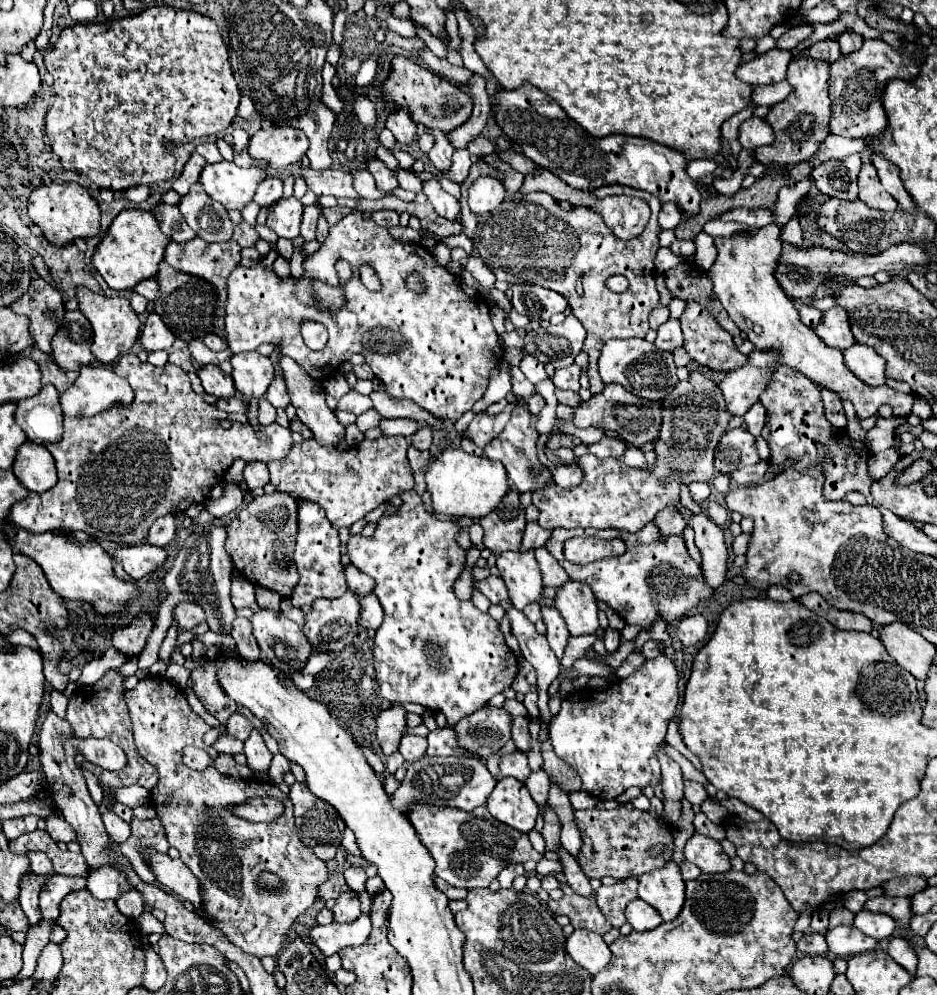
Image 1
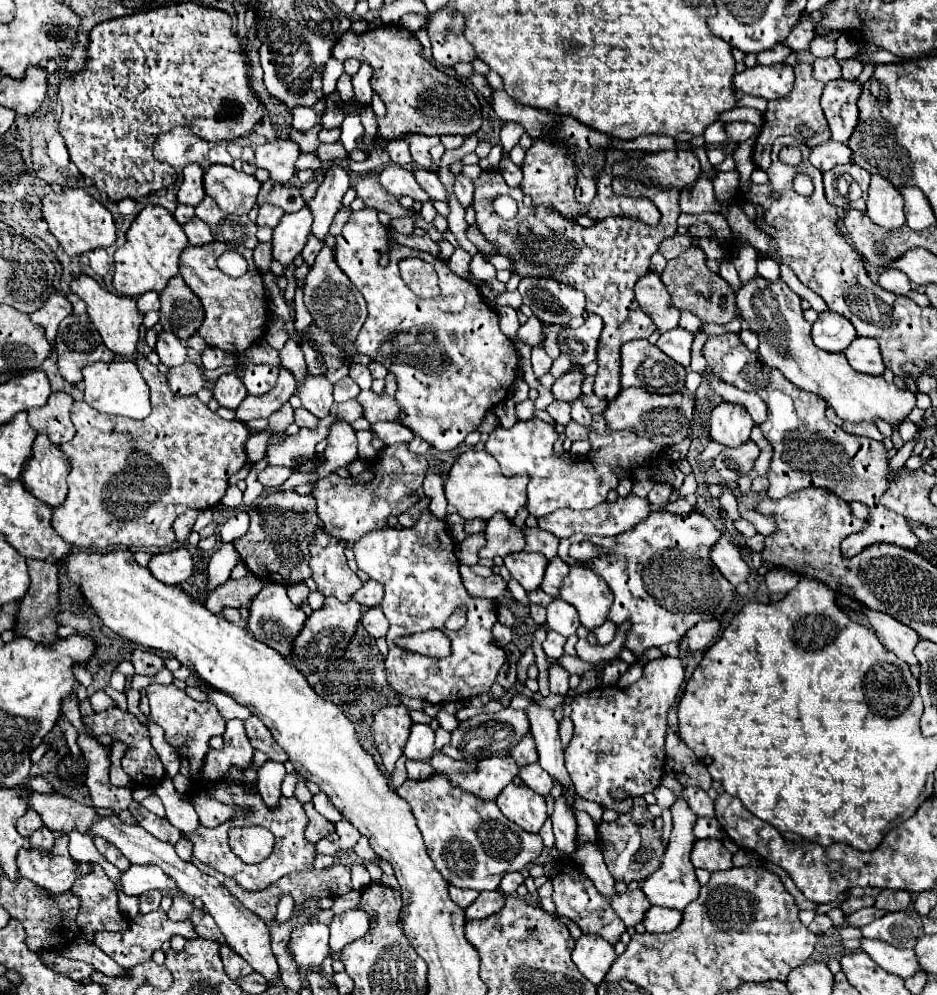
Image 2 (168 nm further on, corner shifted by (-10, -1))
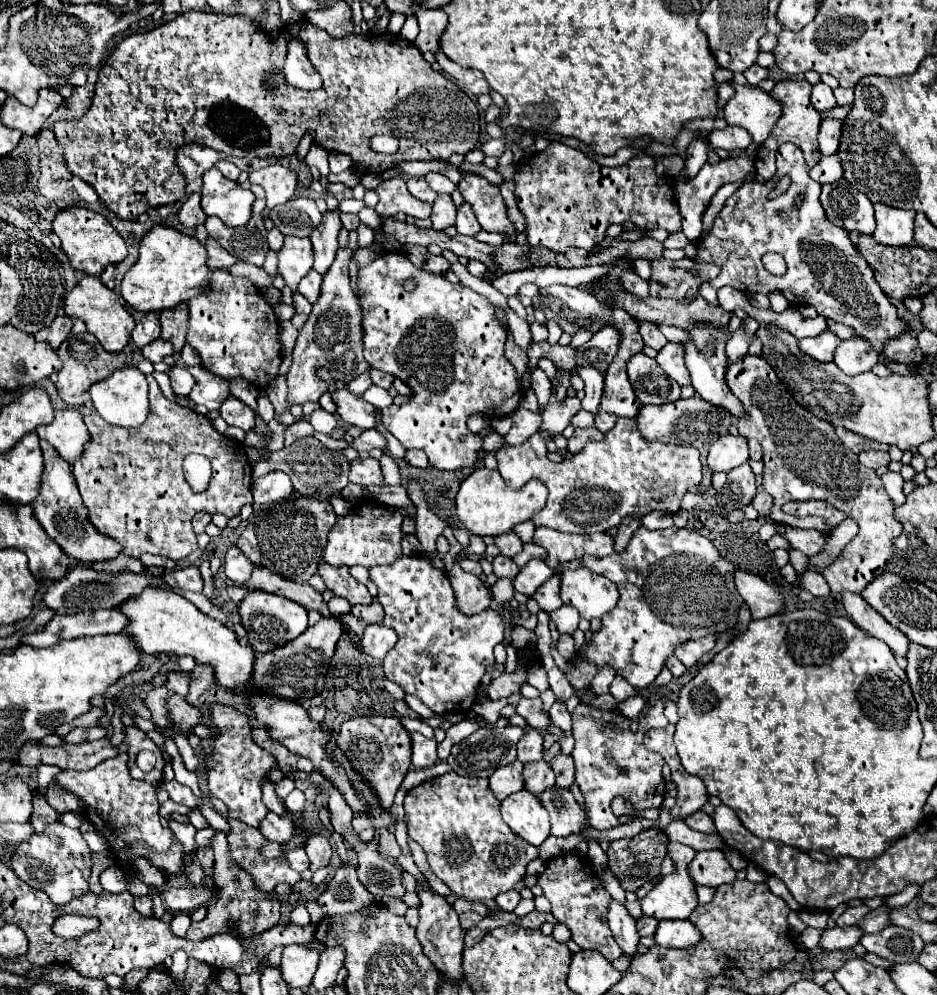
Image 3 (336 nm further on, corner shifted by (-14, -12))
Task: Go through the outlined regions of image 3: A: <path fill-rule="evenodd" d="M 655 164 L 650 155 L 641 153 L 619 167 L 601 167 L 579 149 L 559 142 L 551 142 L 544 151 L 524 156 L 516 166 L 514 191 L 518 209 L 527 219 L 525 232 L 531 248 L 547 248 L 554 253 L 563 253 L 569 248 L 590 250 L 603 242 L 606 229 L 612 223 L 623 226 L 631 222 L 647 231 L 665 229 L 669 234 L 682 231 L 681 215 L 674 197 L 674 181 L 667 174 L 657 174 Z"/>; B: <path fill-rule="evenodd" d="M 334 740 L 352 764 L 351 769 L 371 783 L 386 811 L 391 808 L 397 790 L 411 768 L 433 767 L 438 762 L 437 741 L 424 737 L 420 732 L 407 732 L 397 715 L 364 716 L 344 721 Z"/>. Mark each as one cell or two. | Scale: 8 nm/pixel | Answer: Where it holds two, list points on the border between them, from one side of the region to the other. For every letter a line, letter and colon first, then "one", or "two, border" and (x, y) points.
A: one
B: two, border (410, 733), (411, 750), (411, 767)

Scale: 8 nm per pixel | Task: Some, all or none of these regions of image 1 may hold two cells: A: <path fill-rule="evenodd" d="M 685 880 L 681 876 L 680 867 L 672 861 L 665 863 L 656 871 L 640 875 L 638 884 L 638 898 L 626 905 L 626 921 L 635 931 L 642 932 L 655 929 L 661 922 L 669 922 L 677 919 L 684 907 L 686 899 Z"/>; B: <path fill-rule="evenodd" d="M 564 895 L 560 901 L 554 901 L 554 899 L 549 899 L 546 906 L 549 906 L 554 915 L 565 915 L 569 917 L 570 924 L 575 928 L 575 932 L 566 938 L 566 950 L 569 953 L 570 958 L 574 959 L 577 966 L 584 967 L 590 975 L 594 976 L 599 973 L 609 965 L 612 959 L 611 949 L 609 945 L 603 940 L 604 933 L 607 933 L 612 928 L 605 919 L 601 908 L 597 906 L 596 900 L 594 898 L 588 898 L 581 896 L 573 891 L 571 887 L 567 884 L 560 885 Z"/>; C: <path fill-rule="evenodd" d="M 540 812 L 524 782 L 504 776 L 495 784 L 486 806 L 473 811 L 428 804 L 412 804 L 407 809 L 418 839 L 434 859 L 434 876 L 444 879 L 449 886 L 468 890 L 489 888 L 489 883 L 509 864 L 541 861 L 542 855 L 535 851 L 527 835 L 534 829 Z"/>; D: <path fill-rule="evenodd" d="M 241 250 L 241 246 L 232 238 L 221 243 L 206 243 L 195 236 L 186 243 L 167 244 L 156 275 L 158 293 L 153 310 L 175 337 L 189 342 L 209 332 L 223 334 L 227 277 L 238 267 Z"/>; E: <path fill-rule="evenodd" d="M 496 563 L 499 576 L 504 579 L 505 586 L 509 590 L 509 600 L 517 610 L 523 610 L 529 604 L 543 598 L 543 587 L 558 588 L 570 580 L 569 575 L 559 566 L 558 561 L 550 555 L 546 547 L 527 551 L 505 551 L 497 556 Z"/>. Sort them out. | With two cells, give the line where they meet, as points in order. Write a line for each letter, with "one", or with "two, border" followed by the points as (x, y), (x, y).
A: two, border (638, 898), (648, 903), (657, 912), (662, 921)
B: two, border (575, 930), (577, 928), (585, 928), (602, 935)
C: two, border (486, 806), (498, 820), (526, 834)
D: two, border (163, 260), (182, 272), (204, 278), (213, 288), (217, 298), (217, 319), (212, 331)
E: two, border (534, 550), (534, 556), (538, 563), (544, 586)

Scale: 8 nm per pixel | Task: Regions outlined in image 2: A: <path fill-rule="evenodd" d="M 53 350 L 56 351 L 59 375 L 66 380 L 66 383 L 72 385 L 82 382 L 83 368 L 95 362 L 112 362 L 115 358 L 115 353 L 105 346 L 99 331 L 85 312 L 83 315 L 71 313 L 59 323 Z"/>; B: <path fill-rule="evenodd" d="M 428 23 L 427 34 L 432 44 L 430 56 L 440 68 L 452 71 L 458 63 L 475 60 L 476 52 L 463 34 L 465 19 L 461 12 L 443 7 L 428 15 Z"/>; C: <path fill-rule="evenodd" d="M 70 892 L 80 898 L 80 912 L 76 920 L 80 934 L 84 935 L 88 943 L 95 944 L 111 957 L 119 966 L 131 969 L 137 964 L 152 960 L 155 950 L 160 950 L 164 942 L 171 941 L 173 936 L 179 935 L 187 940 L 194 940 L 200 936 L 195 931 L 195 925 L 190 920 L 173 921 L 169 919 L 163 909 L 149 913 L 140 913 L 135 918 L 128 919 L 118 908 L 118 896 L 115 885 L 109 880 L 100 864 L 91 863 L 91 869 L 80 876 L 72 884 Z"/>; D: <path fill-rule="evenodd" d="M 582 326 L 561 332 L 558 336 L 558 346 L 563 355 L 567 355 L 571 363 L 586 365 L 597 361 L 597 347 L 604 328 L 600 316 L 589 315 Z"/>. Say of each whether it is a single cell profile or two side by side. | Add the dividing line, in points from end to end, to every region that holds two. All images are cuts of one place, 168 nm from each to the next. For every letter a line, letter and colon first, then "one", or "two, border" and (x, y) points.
A: one
B: one
C: two, border (129, 919), (128, 925), (124, 930), (98, 930), (93, 935), (92, 942)
D: one

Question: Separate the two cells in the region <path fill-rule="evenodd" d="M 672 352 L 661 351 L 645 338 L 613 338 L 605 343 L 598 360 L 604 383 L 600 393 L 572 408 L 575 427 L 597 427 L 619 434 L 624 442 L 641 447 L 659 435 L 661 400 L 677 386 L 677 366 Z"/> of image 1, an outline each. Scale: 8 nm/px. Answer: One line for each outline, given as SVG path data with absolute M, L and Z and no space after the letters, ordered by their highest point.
M613 338L600 353L599 376L604 384L617 383L641 399L661 402L679 382L673 358L672 352L661 351L645 338Z
M617 383L604 384L600 393L593 394L589 401L581 401L577 407L572 408L571 422L575 427L597 427L611 430L619 434L624 442L634 447L641 447L653 441L659 435L661 418L661 403L649 401L633 395Z

